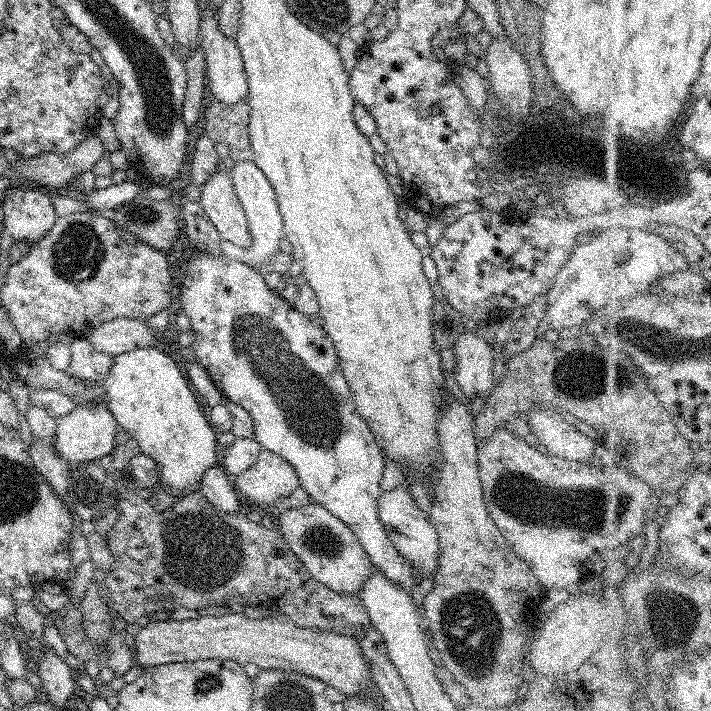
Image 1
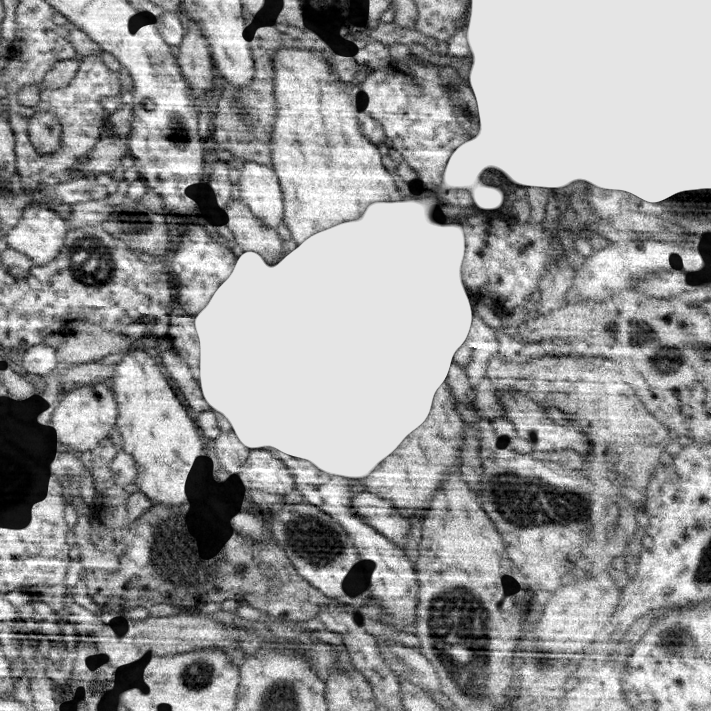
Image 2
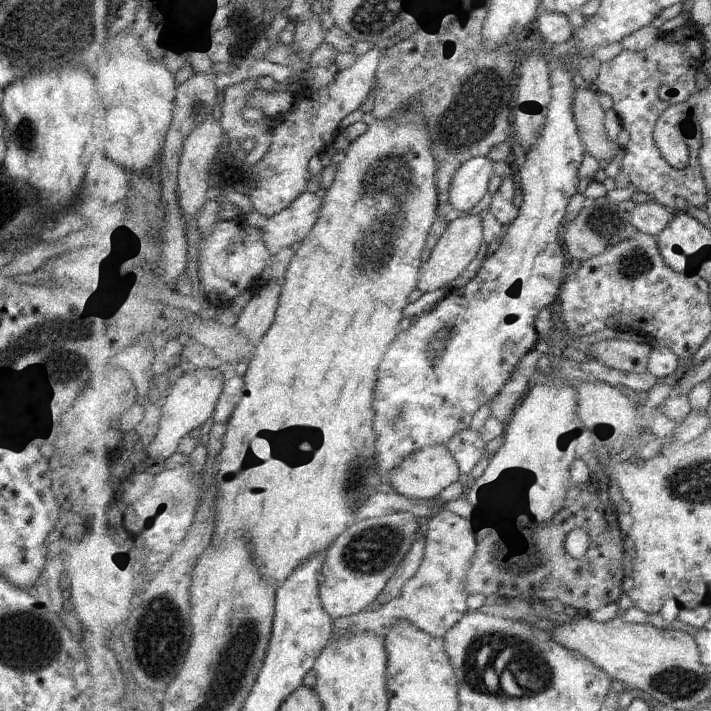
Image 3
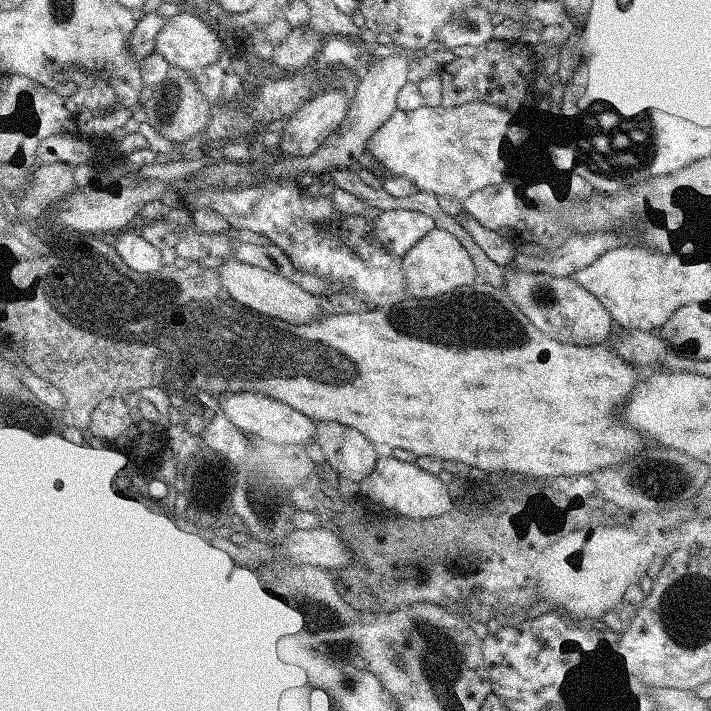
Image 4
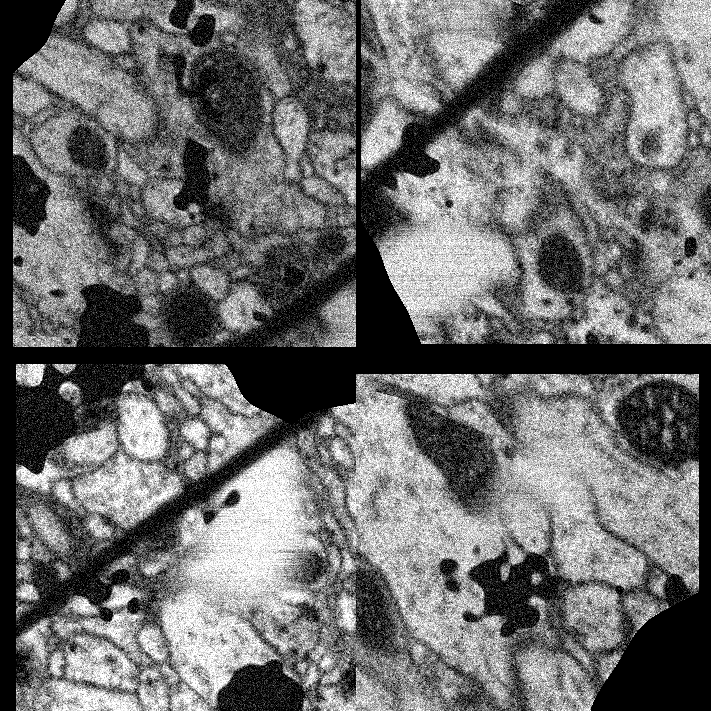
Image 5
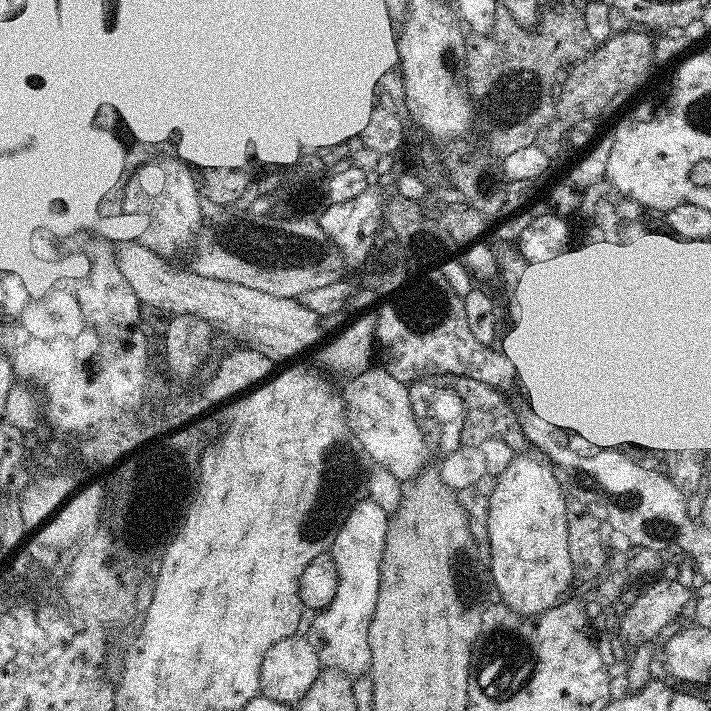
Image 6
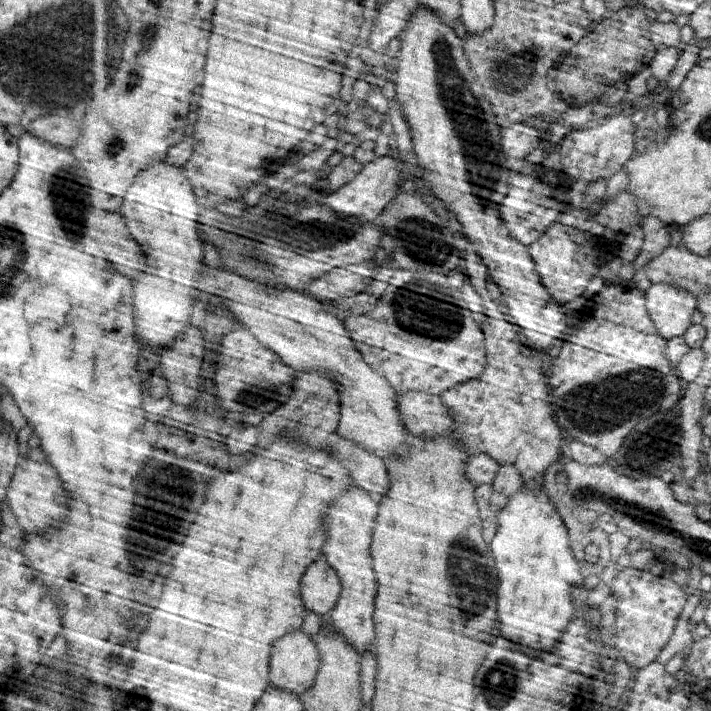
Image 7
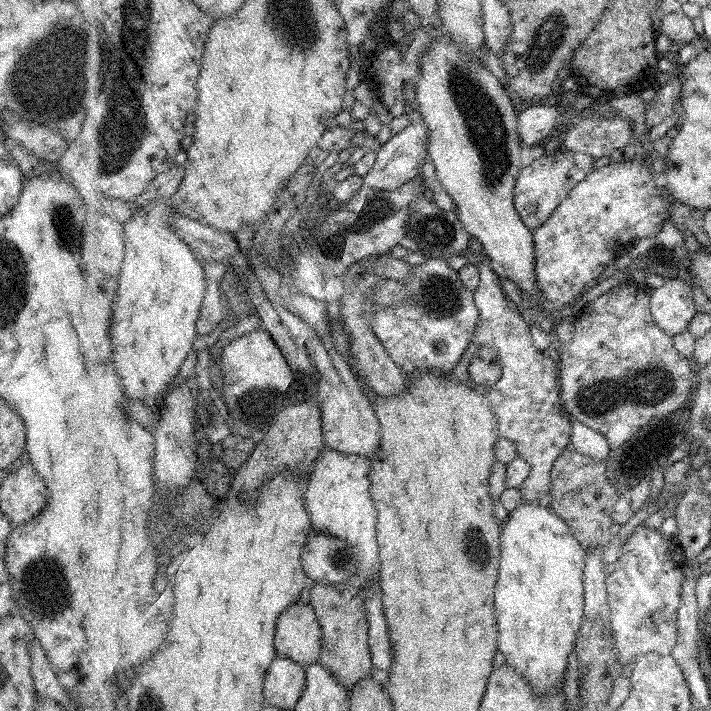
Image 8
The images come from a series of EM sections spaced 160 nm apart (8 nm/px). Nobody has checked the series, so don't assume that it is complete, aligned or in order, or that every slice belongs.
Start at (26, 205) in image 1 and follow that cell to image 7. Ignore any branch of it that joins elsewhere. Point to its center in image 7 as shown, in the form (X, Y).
(672, 308)

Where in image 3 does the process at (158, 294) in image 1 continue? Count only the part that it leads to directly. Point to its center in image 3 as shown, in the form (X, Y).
(631, 285)

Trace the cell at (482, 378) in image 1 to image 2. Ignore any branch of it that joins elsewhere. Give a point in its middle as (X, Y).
(475, 338)

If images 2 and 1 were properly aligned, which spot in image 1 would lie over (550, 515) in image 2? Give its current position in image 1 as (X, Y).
(562, 518)

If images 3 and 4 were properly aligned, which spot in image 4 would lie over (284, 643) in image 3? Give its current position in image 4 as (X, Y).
(643, 357)

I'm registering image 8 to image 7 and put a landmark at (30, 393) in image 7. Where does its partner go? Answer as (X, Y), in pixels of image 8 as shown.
(23, 406)

